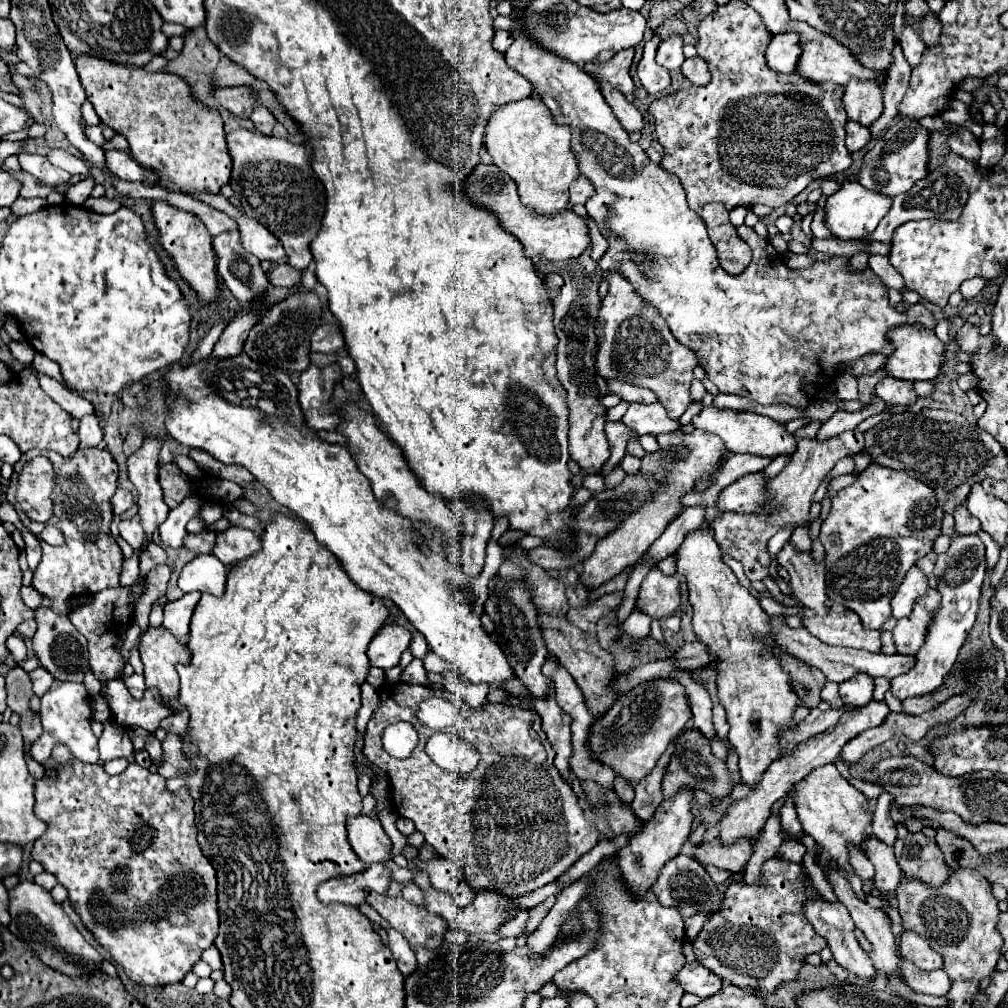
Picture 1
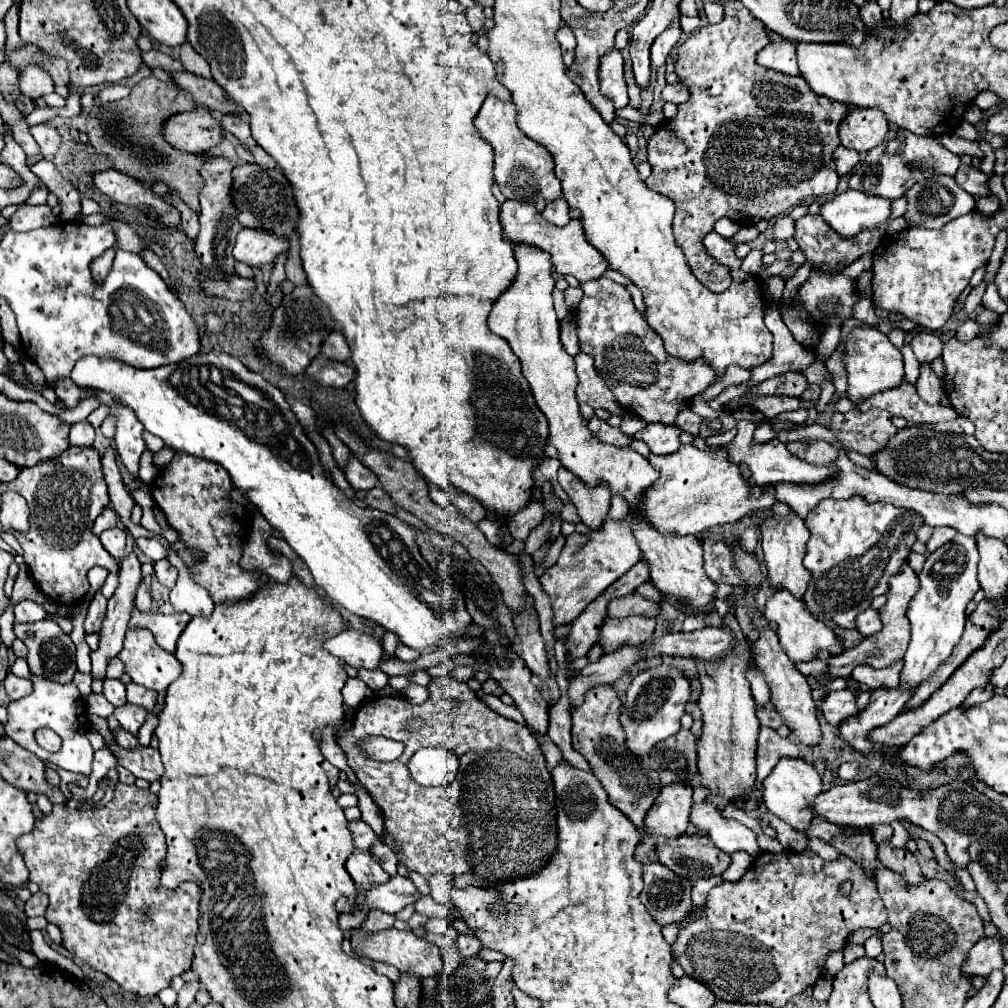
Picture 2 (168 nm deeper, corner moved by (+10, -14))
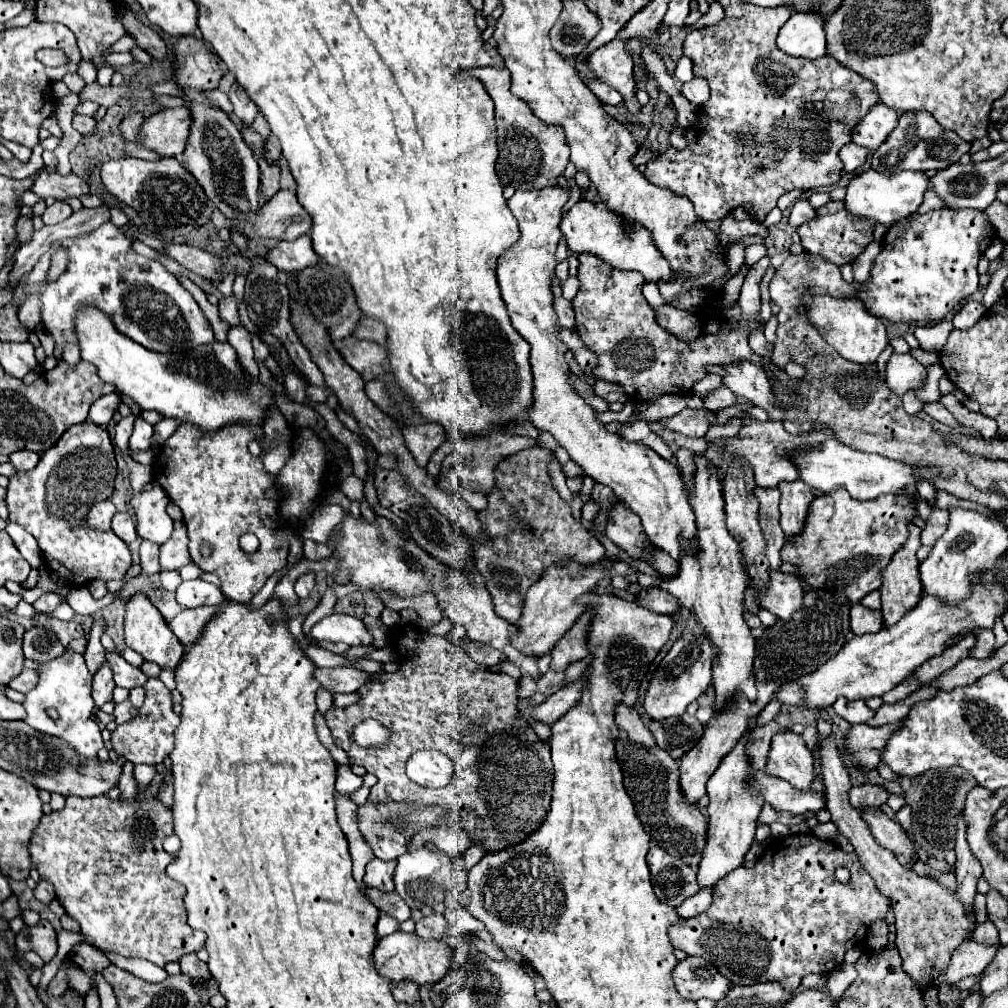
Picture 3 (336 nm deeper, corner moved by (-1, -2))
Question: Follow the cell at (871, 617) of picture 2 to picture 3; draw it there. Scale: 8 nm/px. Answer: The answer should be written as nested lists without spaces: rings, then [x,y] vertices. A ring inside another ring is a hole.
[[[854,604],[852,606],[852,632],[854,634],[866,634],[866,632],[876,632],[882,628],[882,616],[880,612],[874,612],[874,610],[868,610],[860,604]]]

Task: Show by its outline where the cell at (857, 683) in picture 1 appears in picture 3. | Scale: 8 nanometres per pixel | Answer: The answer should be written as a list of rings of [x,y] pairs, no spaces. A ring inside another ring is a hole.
[[[838,698],[838,700],[834,702],[834,710],[836,710],[836,714],[838,714],[840,718],[844,718],[844,720],[850,722],[850,724],[868,722],[868,720],[874,716],[874,712],[866,706],[864,700],[854,700],[854,702],[850,702],[850,700],[846,700],[846,698]]]

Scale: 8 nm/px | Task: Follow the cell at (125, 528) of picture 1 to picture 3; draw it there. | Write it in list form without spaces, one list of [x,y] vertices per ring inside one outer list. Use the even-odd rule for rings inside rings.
[[[118,512],[112,518],[112,530],[116,536],[120,536],[126,544],[132,544],[138,536],[136,536],[136,524],[134,518],[128,512]]]

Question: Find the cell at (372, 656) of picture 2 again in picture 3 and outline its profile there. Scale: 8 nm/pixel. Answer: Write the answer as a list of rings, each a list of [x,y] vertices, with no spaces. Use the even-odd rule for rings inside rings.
[[[348,614],[324,616],[318,624],[312,626],[312,636],[316,640],[344,642],[348,646],[370,646],[372,644],[372,636],[368,634],[362,620],[348,616]]]

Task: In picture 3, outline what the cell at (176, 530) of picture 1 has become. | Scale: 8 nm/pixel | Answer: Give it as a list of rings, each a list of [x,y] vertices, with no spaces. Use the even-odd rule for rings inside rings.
[[[160,486],[150,492],[132,492],[130,506],[136,514],[136,532],[140,538],[164,544],[172,534],[172,518],[166,514],[168,496]]]

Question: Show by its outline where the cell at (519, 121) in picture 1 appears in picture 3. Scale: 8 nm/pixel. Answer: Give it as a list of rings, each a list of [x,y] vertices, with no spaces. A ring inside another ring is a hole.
[[[484,66],[468,70],[472,78],[482,80],[486,92],[494,100],[496,112],[496,142],[498,142],[498,162],[496,174],[504,186],[514,186],[516,190],[534,190],[544,186],[554,186],[558,174],[564,172],[570,160],[570,148],[564,140],[564,130],[560,126],[544,124],[534,116],[530,106],[510,92],[510,72],[504,68]]]

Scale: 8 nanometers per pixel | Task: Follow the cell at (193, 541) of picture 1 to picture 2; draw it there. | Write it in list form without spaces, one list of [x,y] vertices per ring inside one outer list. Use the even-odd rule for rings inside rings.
[[[159,560],[155,564],[155,576],[159,578],[159,582],[163,586],[173,588],[175,586],[175,580],[177,580],[177,568],[169,560]]]

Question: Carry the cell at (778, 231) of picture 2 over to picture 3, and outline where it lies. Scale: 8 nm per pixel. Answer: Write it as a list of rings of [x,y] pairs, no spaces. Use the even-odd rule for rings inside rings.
[[[806,198],[796,200],[796,204],[790,210],[790,226],[798,228],[804,222],[810,222],[816,218],[816,210],[810,206],[810,202]]]

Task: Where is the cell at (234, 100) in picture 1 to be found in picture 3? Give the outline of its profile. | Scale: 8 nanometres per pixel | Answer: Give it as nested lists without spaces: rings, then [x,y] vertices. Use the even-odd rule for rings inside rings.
[[[186,106],[160,110],[144,118],[140,126],[140,142],[146,150],[160,154],[160,158],[182,154],[190,134],[190,110]]]

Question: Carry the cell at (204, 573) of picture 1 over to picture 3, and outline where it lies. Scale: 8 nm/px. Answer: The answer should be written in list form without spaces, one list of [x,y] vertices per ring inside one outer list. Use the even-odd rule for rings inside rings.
[[[190,580],[182,582],[176,590],[176,602],[182,608],[198,608],[198,606],[218,606],[224,602],[224,594],[210,582]]]

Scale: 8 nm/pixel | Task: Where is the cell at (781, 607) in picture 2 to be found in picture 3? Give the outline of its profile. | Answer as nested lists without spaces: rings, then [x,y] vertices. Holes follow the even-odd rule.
[[[770,568],[770,582],[766,598],[758,598],[758,604],[782,620],[788,620],[798,608],[802,608],[802,584],[796,574],[782,574]]]

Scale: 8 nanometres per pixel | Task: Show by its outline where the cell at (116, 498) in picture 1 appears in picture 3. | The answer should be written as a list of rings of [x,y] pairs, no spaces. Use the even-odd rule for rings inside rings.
[[[110,500],[96,502],[90,508],[90,514],[86,516],[86,524],[94,530],[110,530],[110,522],[112,522],[114,512],[116,512],[116,506]]]

